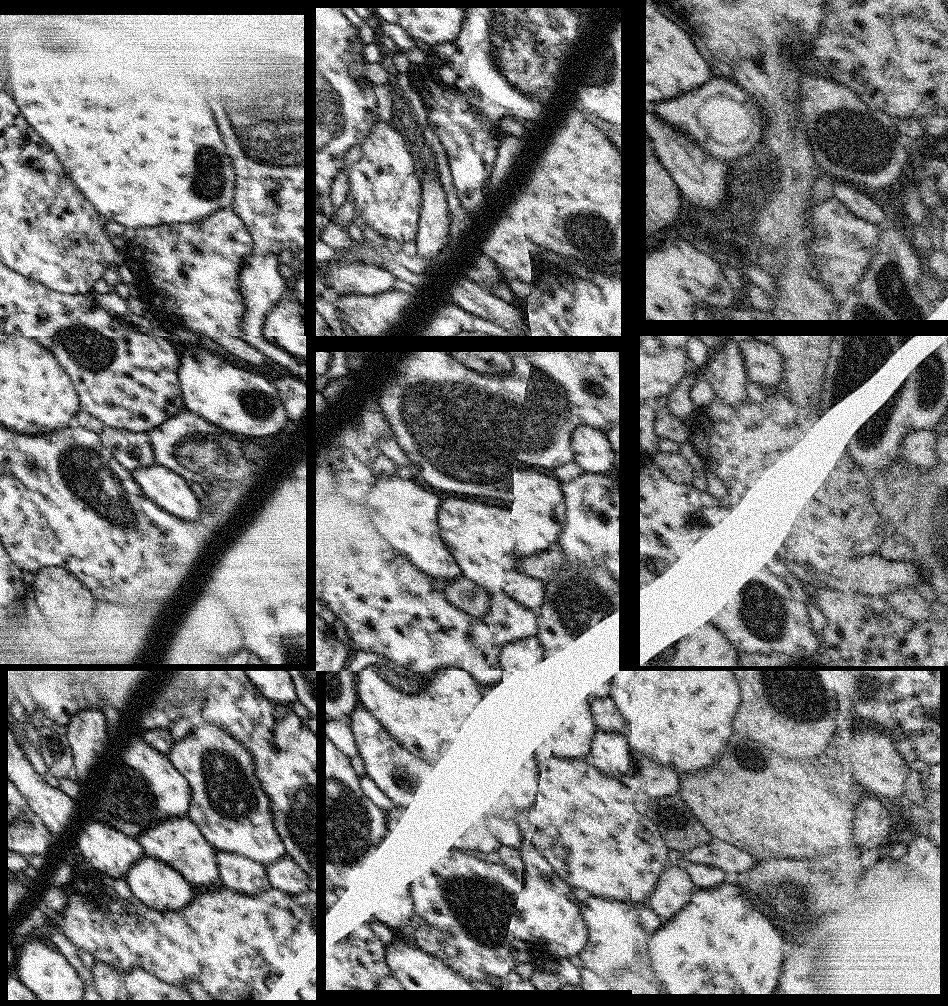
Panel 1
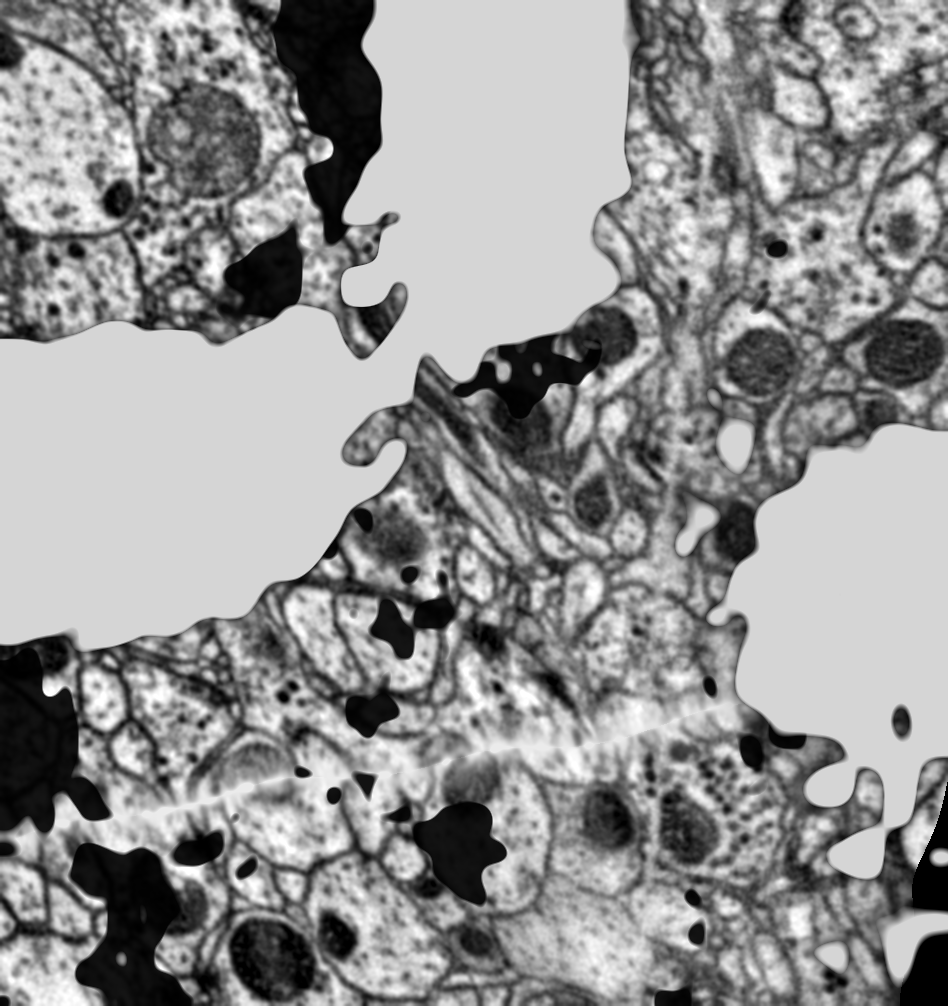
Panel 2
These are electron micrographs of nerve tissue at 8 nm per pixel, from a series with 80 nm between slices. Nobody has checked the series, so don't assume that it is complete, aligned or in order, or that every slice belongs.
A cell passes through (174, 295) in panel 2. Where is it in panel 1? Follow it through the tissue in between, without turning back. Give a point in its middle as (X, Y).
(350, 280)

